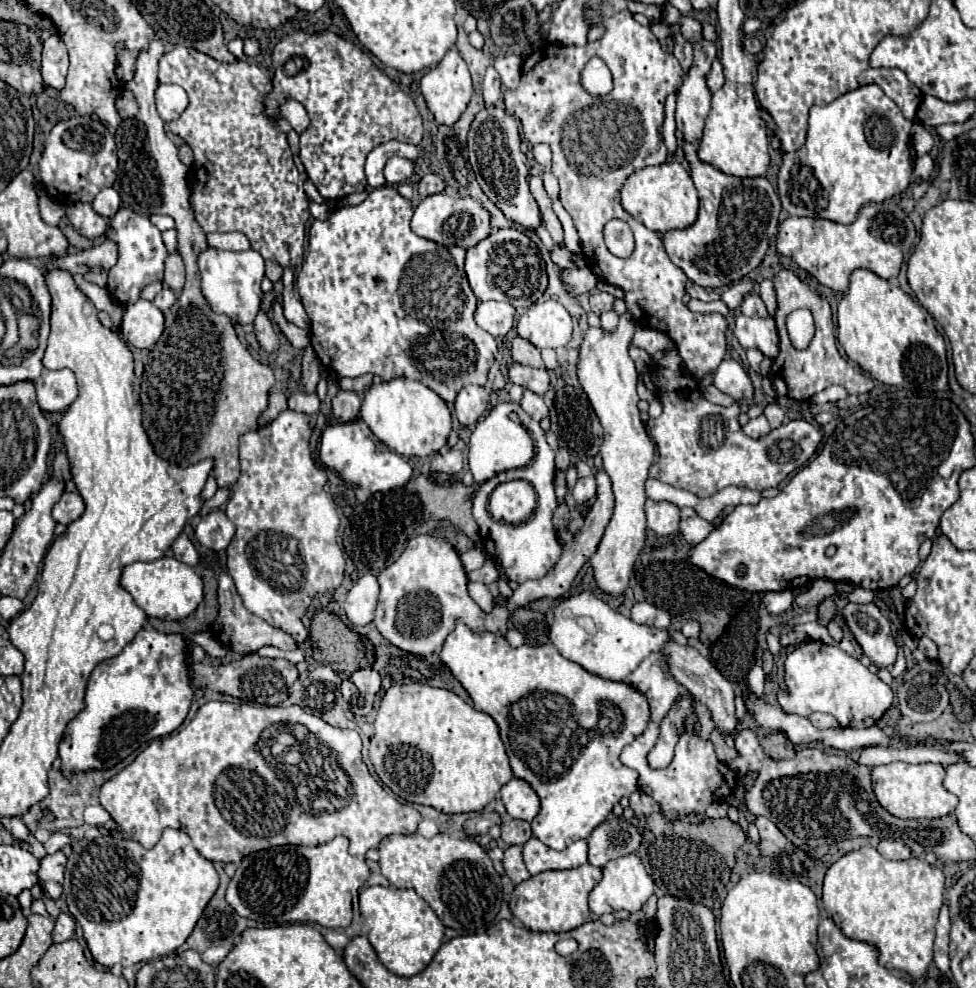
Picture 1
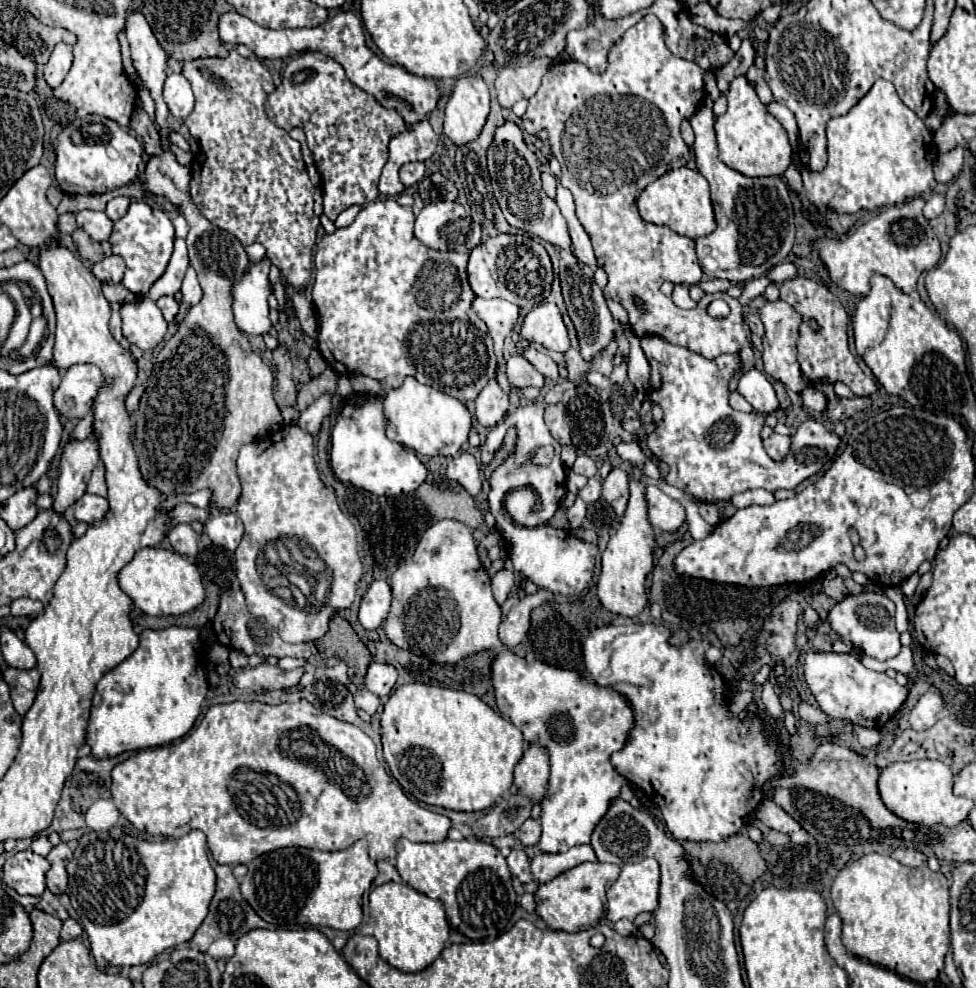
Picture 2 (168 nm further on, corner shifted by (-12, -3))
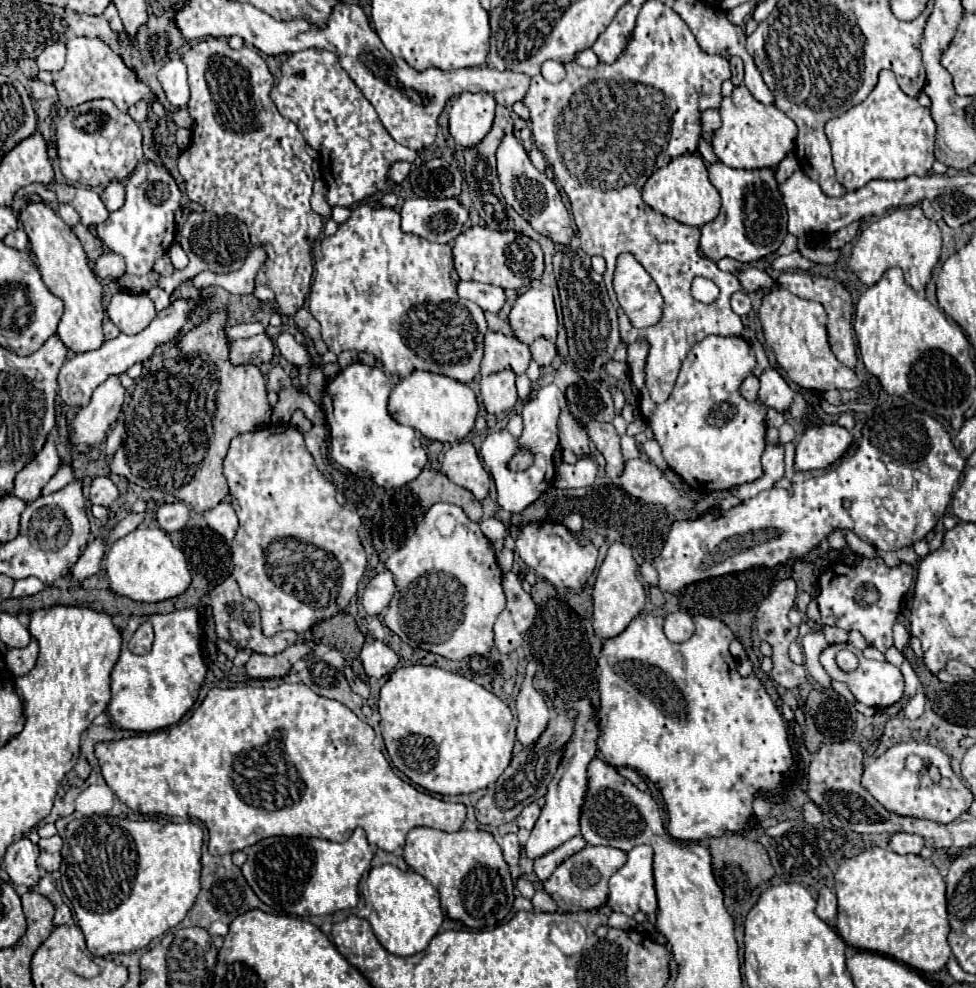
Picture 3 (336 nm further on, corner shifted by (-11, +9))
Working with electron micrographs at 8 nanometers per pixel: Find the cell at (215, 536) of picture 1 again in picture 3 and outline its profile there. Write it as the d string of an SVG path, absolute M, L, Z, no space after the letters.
M221 501L215 509L211 509L211 511L205 513L205 521L207 521L207 525L215 533L223 535L227 541L231 541L235 537L235 531L237 531L237 515L235 515L235 509L233 509L231 503Z

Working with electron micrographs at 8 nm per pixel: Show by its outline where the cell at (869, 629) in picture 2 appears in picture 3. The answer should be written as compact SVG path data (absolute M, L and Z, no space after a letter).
M863 557L859 565L849 567L843 563L833 565L819 577L819 611L823 625L837 625L845 631L857 629L871 647L885 653L893 645L891 629L901 609L903 595L909 591L913 581L913 565L899 563L887 567L881 557L867 559Z

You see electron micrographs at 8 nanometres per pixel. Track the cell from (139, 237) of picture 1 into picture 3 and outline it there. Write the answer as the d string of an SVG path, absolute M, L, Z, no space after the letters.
M145 161L139 165L131 173L125 191L125 205L119 211L113 211L101 225L97 225L97 237L109 251L123 255L127 273L145 275L153 269L155 259L161 257L175 241L175 211L181 209L181 191L167 167L155 161Z

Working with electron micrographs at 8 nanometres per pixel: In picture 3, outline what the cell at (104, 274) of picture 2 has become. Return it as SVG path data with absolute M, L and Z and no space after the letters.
M107 251L107 253L103 253L103 255L95 261L95 273L97 273L103 281L113 283L113 281L117 281L119 277L125 275L125 261L123 261L121 255Z

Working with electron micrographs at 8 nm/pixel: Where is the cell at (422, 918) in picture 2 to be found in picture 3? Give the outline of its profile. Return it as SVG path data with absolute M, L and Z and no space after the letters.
M381 865L381 867L373 867L369 871L366 880L367 887L361 891L361 895L365 901L366 909L369 914L365 919L369 921L373 933L377 935L379 943L393 955L415 955L419 951L423 951L429 941L435 937L435 933L439 931L441 923L443 923L443 911L441 911L441 903L439 903L439 893L437 889L419 873L415 871L401 871L395 865Z

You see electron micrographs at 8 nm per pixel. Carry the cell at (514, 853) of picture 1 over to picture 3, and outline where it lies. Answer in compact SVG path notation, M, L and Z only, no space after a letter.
M507 833L501 841L501 849L503 849L503 857L513 873L513 877L519 877L519 855L521 855L521 845L517 841L515 833Z

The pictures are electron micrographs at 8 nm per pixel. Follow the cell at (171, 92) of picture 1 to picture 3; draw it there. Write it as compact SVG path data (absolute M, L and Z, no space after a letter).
M171 57L157 73L157 79L171 103L171 107L185 107L189 101L189 85L187 85L187 69L181 57Z

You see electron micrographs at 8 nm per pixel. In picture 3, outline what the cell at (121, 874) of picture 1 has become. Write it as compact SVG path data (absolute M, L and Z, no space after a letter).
M111 815L81 817L67 825L61 849L61 887L69 897L77 923L85 935L87 949L93 955L133 953L163 935L167 929L179 925L201 889L201 845L203 829L193 823L159 823L153 819L131 821Z

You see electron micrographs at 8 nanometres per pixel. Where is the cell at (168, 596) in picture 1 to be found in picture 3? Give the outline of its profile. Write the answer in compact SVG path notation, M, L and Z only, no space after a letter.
M135 529L129 535L117 539L105 553L105 575L115 595L145 603L177 597L191 583L183 553L161 529Z

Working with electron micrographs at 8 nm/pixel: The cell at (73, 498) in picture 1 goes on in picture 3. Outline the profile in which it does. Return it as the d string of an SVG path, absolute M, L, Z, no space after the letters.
M97 477L91 483L91 503L111 507L119 499L119 487L109 479L109 477Z

